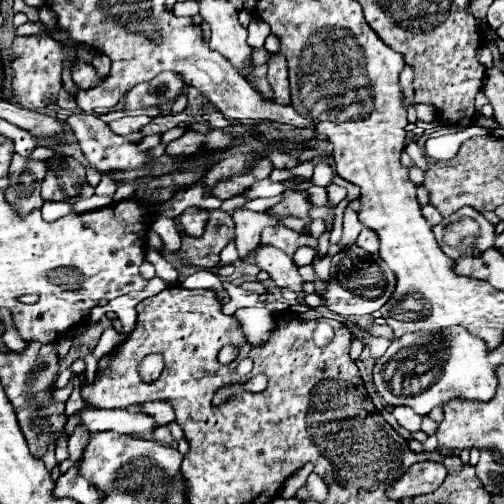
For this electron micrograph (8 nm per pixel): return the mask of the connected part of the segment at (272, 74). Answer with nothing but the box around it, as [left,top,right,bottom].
[268,53,290,105]

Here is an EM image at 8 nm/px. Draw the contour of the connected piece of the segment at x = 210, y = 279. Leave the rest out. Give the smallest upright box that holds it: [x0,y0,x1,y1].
[182,271,230,303]

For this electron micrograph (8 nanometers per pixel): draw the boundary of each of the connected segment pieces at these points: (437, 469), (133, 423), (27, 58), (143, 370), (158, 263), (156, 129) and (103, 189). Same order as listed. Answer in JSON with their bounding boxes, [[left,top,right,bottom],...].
[[386,461,446,499],[82,409,154,435],[12,37,64,109],[138,355,164,383],[146,251,180,285],[140,113,190,137],[96,177,116,197]]

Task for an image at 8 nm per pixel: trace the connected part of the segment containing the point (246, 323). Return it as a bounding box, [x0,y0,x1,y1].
[234,307,274,345]

